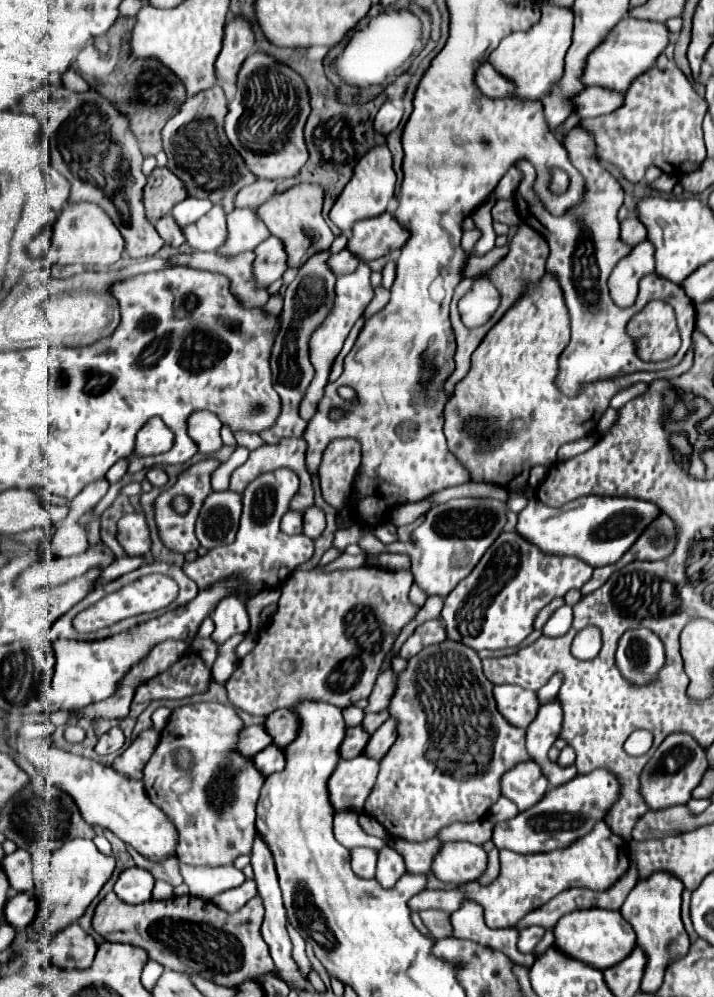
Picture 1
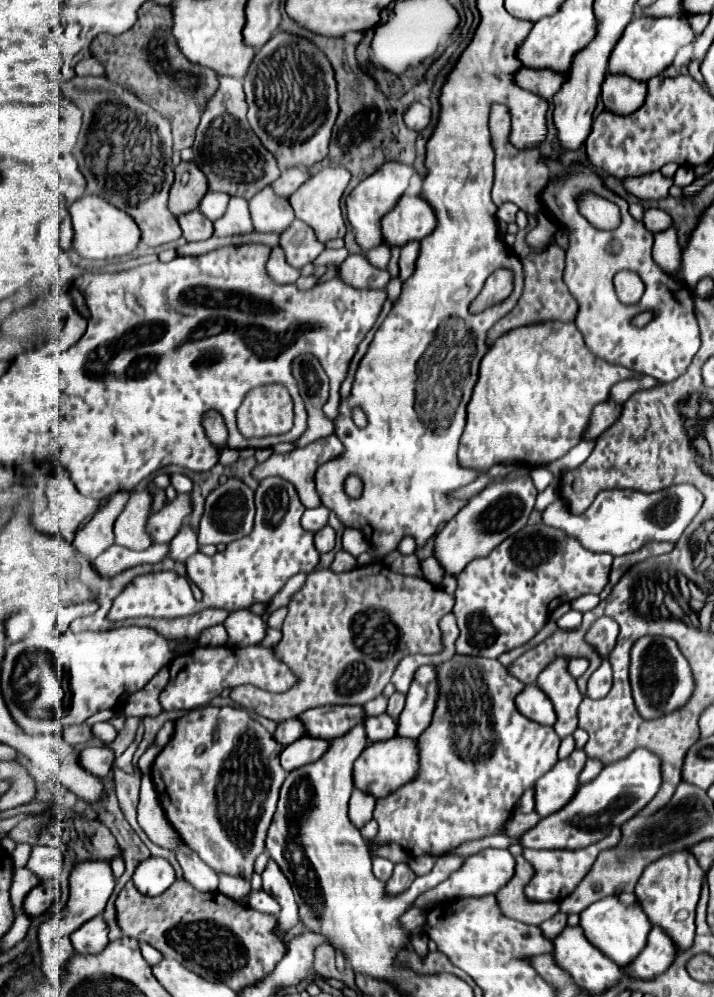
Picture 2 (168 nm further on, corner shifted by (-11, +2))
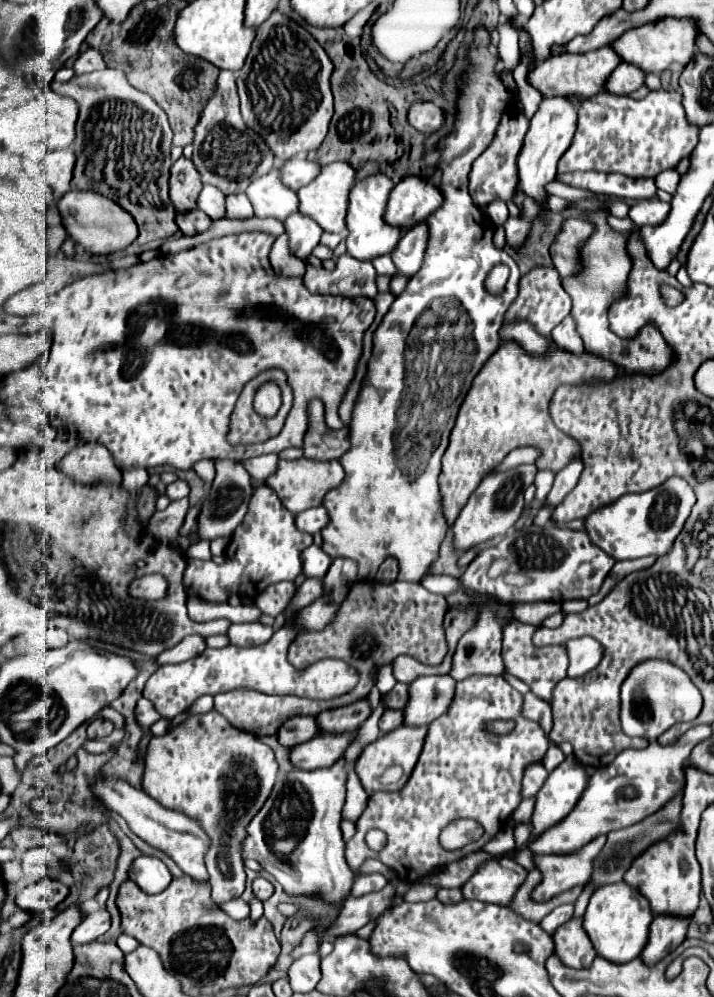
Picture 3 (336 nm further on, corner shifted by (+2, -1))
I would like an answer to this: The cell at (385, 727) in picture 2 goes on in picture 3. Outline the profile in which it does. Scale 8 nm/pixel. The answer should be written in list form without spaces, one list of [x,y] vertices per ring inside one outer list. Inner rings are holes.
[[[387,709],[379,721],[379,729],[381,733],[389,733],[393,729],[397,729],[399,725],[403,723],[403,711],[393,711],[393,709]]]

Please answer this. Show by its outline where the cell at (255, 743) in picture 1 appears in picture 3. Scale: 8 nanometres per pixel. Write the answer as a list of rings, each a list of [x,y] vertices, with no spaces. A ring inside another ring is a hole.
[[[291,717],[277,731],[277,739],[281,745],[293,747],[315,737],[317,733],[319,733],[319,727],[315,723],[315,717]]]

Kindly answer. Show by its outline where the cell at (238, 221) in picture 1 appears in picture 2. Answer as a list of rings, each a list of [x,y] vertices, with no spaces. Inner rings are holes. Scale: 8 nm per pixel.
[[[272,186],[262,188],[250,200],[250,214],[254,230],[258,232],[284,232],[284,228],[294,220],[294,210],[288,198],[278,196]]]

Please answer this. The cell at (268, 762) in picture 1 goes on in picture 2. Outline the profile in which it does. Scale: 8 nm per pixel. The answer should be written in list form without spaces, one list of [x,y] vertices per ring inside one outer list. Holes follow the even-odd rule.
[[[302,736],[300,740],[288,744],[282,750],[282,756],[280,756],[282,766],[290,772],[290,770],[296,770],[296,768],[310,764],[314,760],[320,760],[324,756],[324,752],[328,750],[328,746],[330,746],[330,740]]]

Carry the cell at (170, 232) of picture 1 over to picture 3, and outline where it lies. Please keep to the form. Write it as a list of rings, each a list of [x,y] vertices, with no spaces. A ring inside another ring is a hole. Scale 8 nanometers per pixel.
[[[193,209],[189,213],[177,215],[175,223],[177,223],[179,231],[183,235],[187,235],[187,237],[197,235],[197,233],[203,233],[203,231],[207,231],[207,227],[211,227],[211,219],[203,211],[199,211],[199,209]]]

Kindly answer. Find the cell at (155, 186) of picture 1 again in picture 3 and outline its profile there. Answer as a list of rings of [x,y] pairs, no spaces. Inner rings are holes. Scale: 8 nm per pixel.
[[[181,157],[171,167],[171,179],[169,179],[169,195],[171,203],[177,213],[191,211],[197,207],[197,197],[201,191],[201,177],[197,169],[193,167],[191,159]]]

